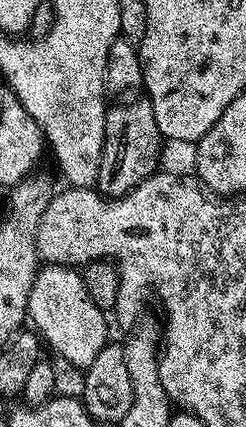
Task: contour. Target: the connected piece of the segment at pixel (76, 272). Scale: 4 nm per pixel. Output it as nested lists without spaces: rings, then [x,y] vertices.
[[[44,264],[37,269],[36,279],[30,288],[30,298],[26,318],[34,327],[35,333],[56,354],[61,354],[72,366],[87,368],[94,364],[98,352],[109,345],[108,322],[105,311],[90,300],[90,292],[86,292],[84,275],[79,269],[67,266]]]

